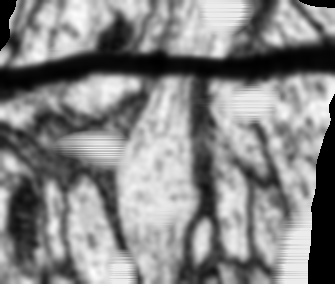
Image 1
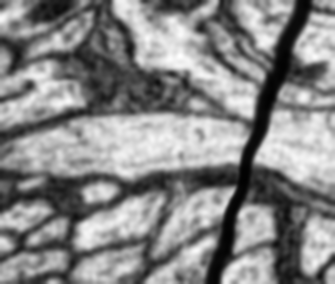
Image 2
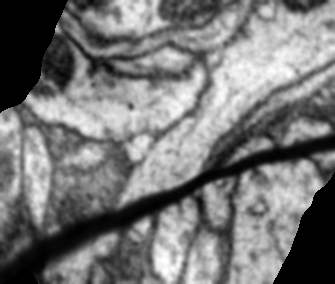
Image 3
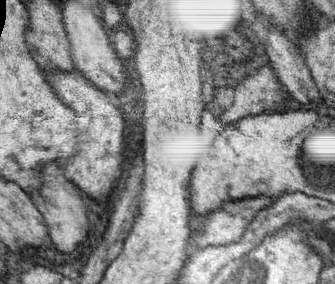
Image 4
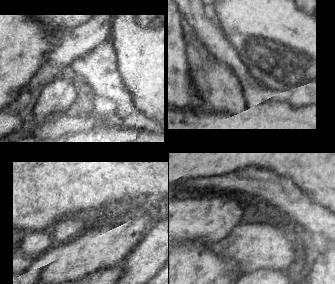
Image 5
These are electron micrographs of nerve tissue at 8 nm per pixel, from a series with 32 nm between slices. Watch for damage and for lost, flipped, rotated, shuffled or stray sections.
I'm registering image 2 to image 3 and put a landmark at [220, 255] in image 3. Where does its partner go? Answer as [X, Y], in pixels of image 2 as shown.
[120, 282]

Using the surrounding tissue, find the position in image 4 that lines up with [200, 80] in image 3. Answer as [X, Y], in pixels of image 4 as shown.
[193, 223]

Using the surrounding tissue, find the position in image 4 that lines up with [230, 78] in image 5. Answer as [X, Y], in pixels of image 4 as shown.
[226, 239]

